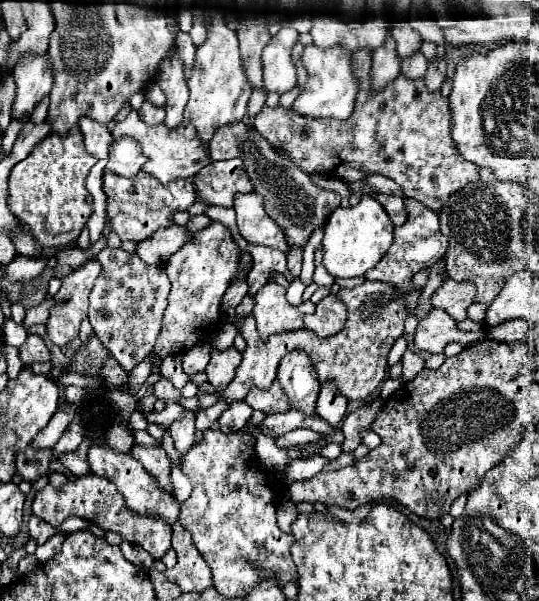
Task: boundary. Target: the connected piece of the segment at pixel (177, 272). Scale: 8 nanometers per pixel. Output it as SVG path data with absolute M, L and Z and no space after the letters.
M212 222L204 230L196 232L182 250L178 250L166 262L166 274L172 290L168 296L168 308L164 312L164 324L154 346L154 354L164 358L168 354L182 354L208 336L210 324L220 324L220 302L228 286L240 274L242 250L232 240L230 230L224 224Z

